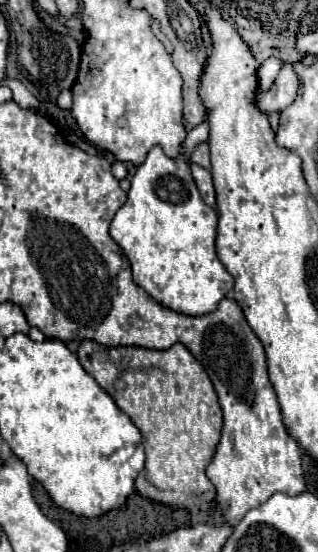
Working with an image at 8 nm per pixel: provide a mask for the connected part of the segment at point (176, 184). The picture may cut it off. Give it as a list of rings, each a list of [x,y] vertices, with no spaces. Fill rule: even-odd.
[[[203,121],[201,125],[193,127],[185,141],[181,143],[181,151],[175,159],[169,159],[163,149],[157,145],[149,151],[143,165],[137,167],[133,179],[127,203],[117,211],[115,219],[111,221],[111,237],[121,245],[125,251],[131,269],[133,279],[139,287],[147,291],[149,297],[153,297],[159,305],[183,313],[183,315],[205,315],[217,309],[219,301],[233,289],[233,277],[227,273],[227,269],[221,265],[221,261],[215,255],[215,229],[217,229],[217,213],[201,201],[201,195],[197,193],[197,187],[193,185],[193,177],[189,173],[189,157],[193,149],[199,143],[209,141],[209,123]]]

